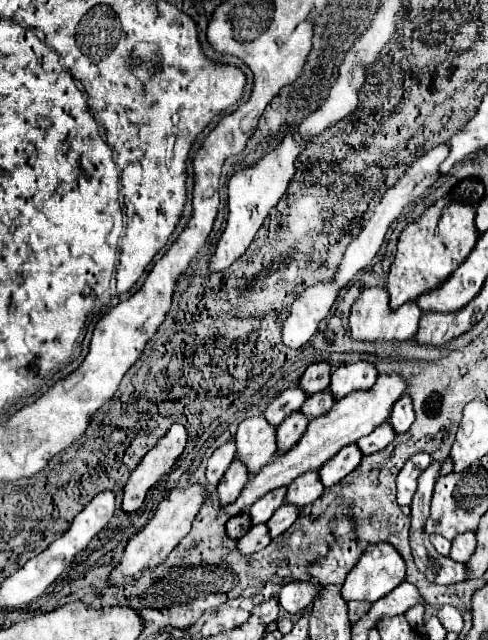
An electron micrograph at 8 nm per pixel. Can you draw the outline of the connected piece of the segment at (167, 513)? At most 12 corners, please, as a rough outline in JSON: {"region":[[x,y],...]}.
{"region":[[173,489],[127,543],[125,579],[161,565],[189,533],[207,491]]}

